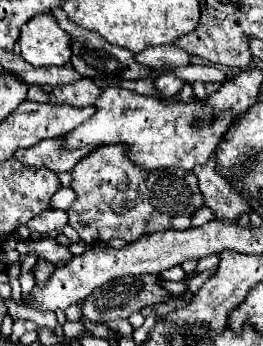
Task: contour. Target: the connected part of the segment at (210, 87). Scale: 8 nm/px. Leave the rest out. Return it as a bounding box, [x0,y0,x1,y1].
[190,82,220,100]

